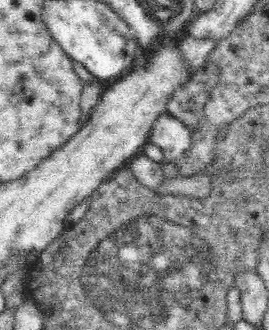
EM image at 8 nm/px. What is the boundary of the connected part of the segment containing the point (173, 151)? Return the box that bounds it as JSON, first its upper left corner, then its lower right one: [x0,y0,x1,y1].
[150,113,193,163]

